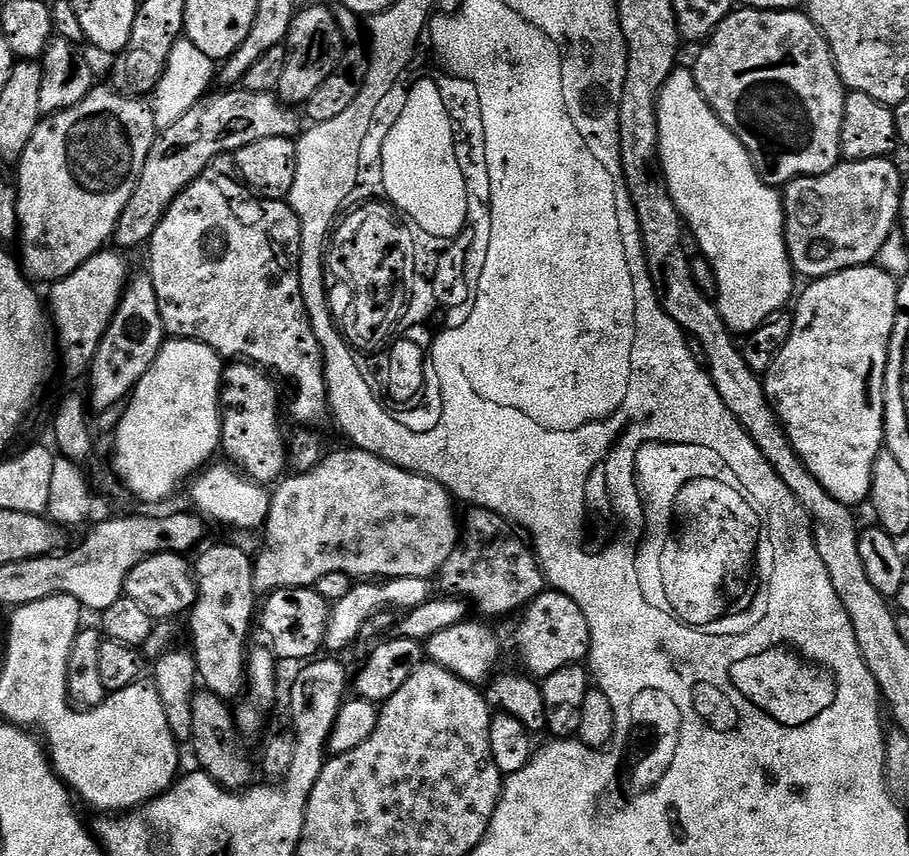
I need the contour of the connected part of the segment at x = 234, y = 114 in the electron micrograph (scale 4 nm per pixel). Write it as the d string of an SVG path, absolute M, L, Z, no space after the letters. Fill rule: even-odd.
M242 86L220 91L224 92L213 91L199 100L186 114L182 114L182 118L178 118L178 122L174 122L174 126L166 126L157 131L155 138L152 139L150 154L146 154L146 166L142 166L142 174L134 186L134 194L130 194L130 202L126 202L126 210L122 210L122 218L118 218L114 237L117 249L129 250L128 248L136 248L139 244L140 247L147 245L152 239L154 230L158 230L158 222L162 222L174 198L198 179L213 160L235 154L242 146L250 146L250 142L258 142L258 138L295 137L301 131L301 117L299 115L296 117L292 113L295 111L281 103L273 93L248 92Z

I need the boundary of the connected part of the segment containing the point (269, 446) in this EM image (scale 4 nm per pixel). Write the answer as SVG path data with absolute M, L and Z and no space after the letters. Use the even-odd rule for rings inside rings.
M232 362L220 380L220 446L239 471L261 486L271 485L285 475L290 452L280 429L282 400L276 397L273 377L251 362Z

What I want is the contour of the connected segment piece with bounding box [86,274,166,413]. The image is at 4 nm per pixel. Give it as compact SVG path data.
M146 274L133 275L128 281L128 287L124 290L124 296L120 299L118 310L98 346L98 354L94 354L94 362L87 373L86 380L92 383L91 407L97 413L104 412L108 407L114 406L120 401L127 401L132 395L132 387L150 370L154 358L158 358L160 347L163 346L166 333L162 326L162 314L158 314L158 294L154 294L154 282Z

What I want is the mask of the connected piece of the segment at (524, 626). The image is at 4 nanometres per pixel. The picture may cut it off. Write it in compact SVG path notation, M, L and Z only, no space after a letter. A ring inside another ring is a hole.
M545 590L535 596L519 613L516 629L505 640L500 637L498 629L488 625L491 623L480 618L472 619L466 618L458 626L450 626L450 630L434 634L434 638L426 641L426 656L431 663L477 686L489 683L490 677L497 671L496 663L504 656L504 648L508 652L516 648L517 658L524 663L523 671L533 678L554 674L554 670L562 670L562 666L584 664L592 649L586 614L582 614L578 602L555 590Z

